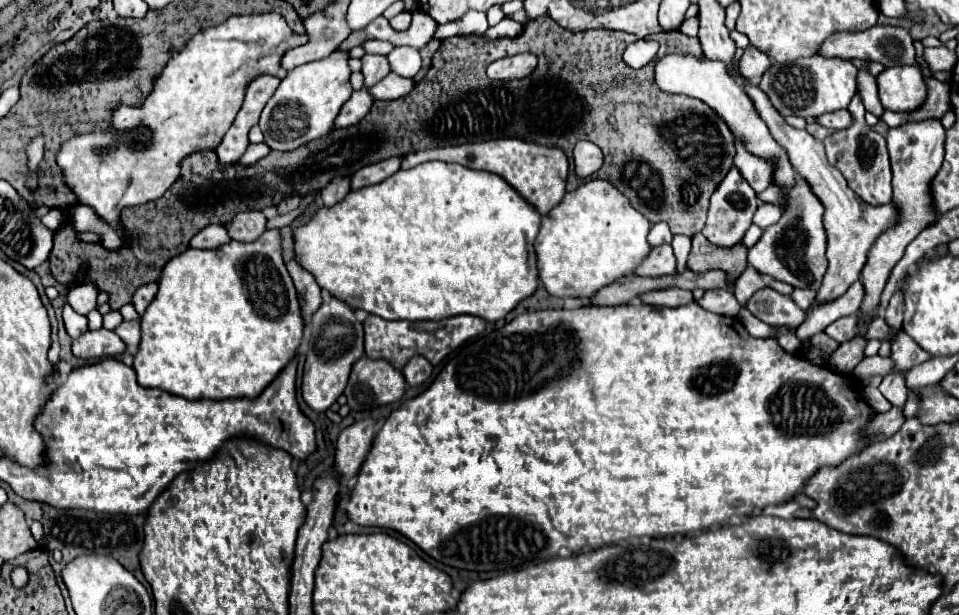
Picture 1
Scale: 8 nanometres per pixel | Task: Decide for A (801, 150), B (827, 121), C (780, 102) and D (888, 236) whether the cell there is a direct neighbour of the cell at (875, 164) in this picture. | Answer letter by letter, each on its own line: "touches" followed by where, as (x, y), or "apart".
A: touches (847, 182)
B: touches (850, 123)
C: touches (851, 100)
D: touches (890, 168)

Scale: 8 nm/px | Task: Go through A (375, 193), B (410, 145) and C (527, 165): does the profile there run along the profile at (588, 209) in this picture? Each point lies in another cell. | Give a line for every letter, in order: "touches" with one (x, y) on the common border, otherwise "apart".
A: touches (532, 250)
B: touches (625, 197)
C: touches (554, 206)

